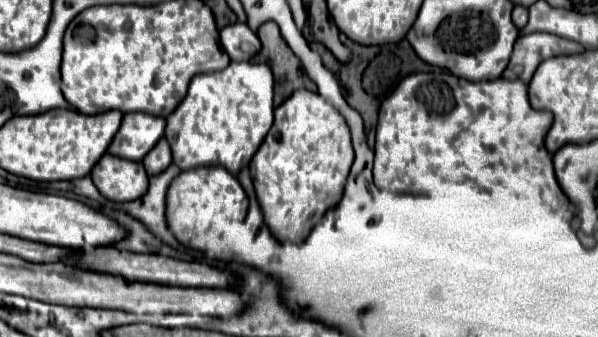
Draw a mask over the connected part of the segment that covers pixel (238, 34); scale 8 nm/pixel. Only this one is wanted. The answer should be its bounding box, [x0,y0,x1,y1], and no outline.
[220,23,260,61]

